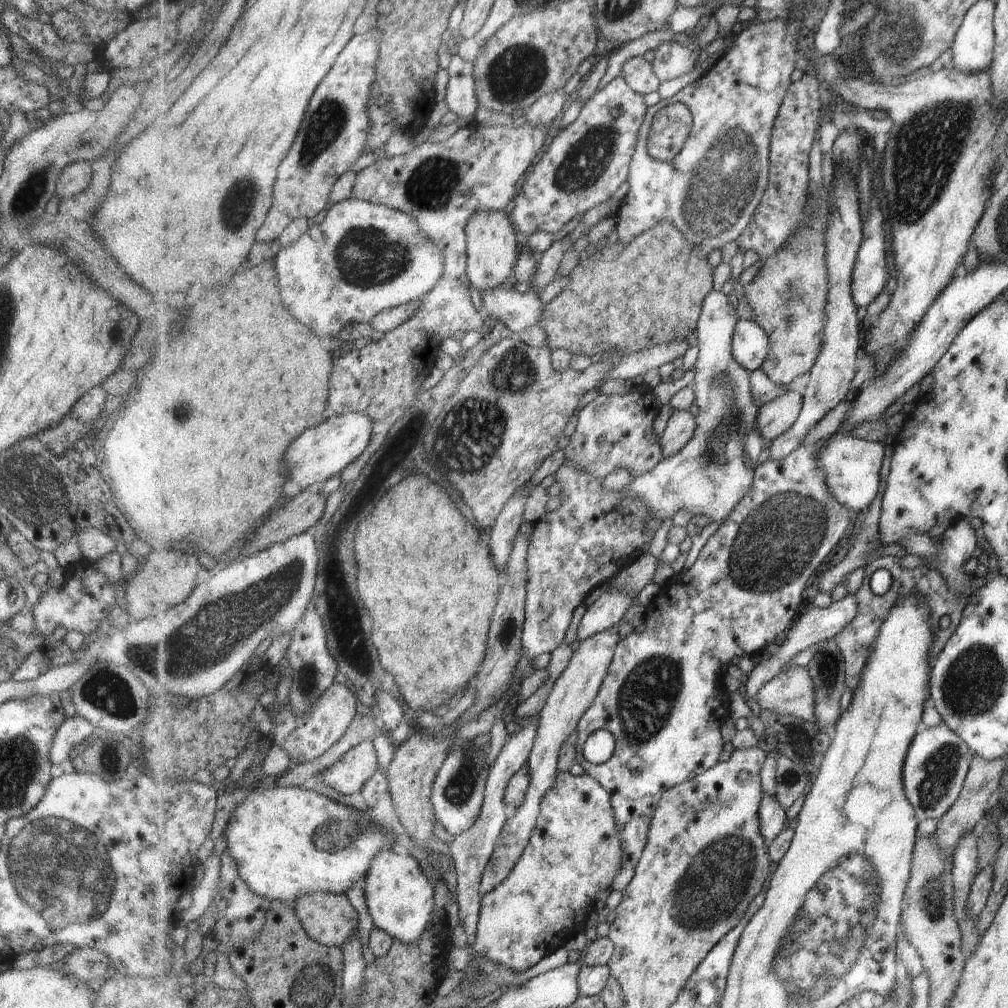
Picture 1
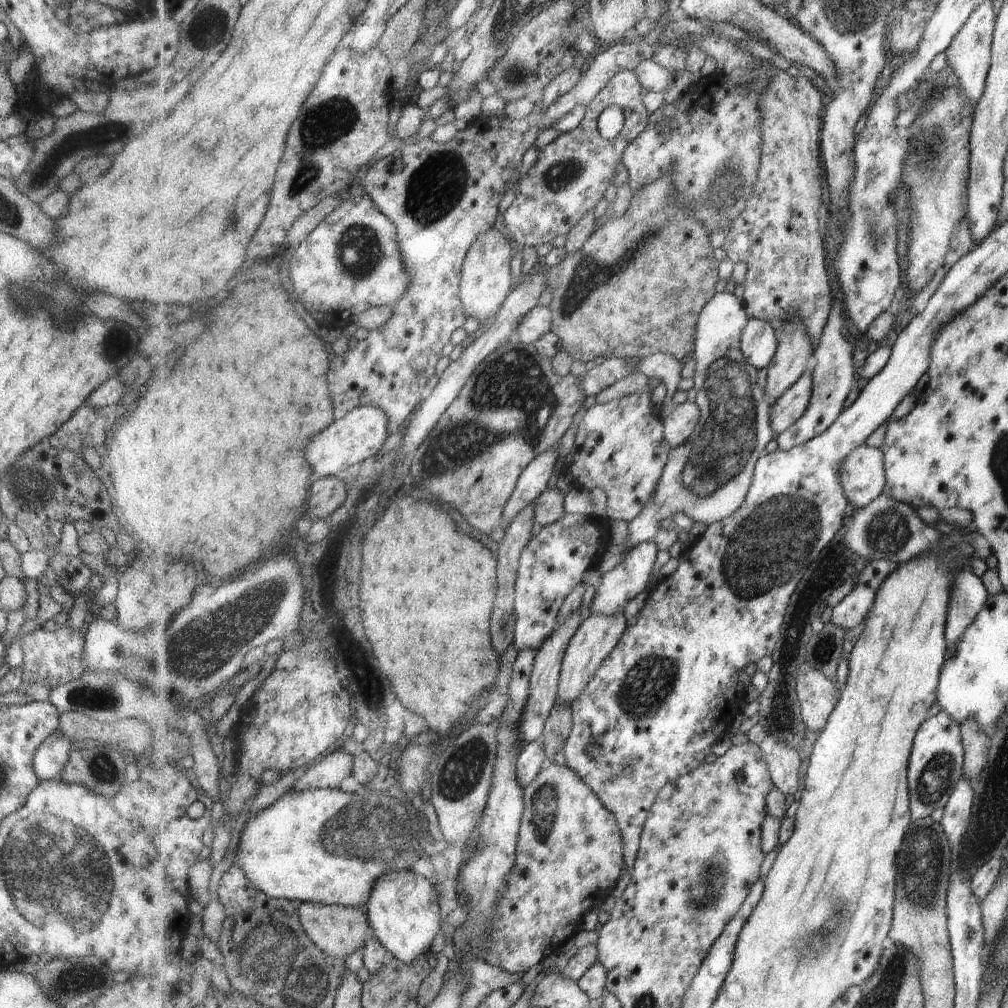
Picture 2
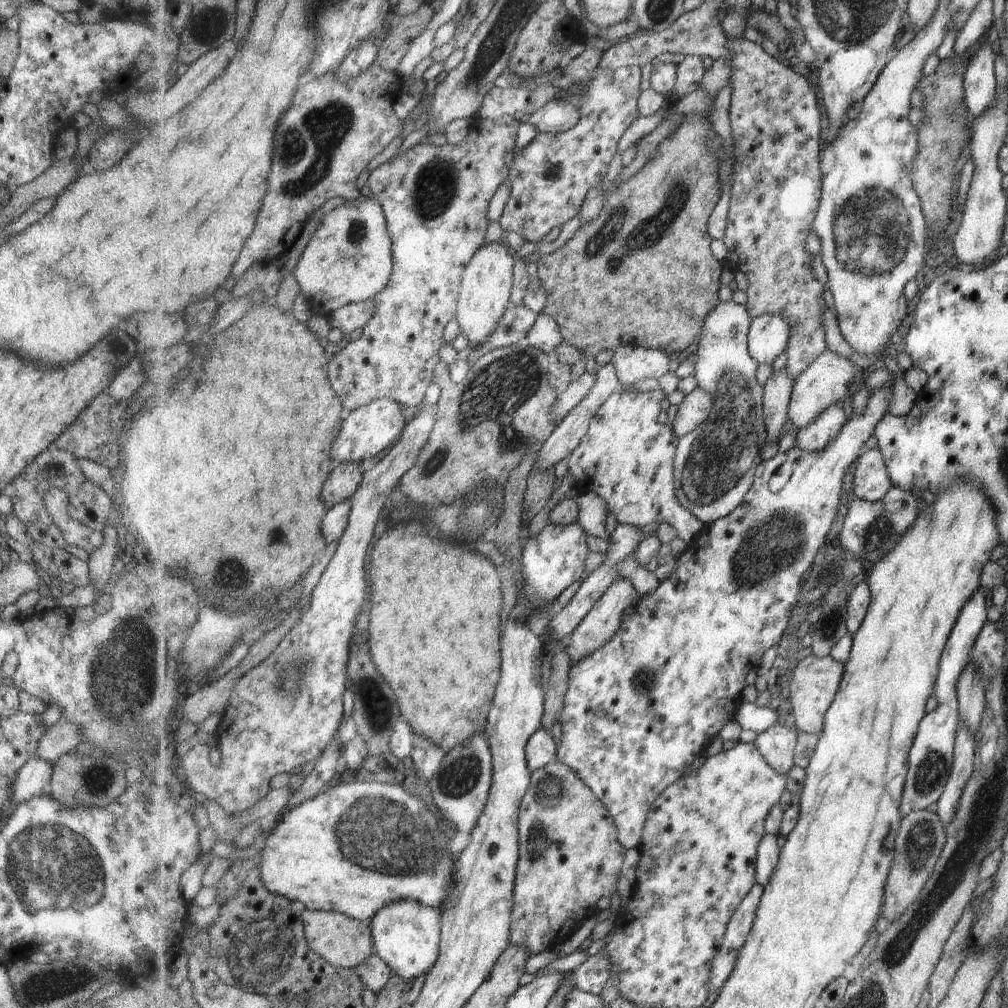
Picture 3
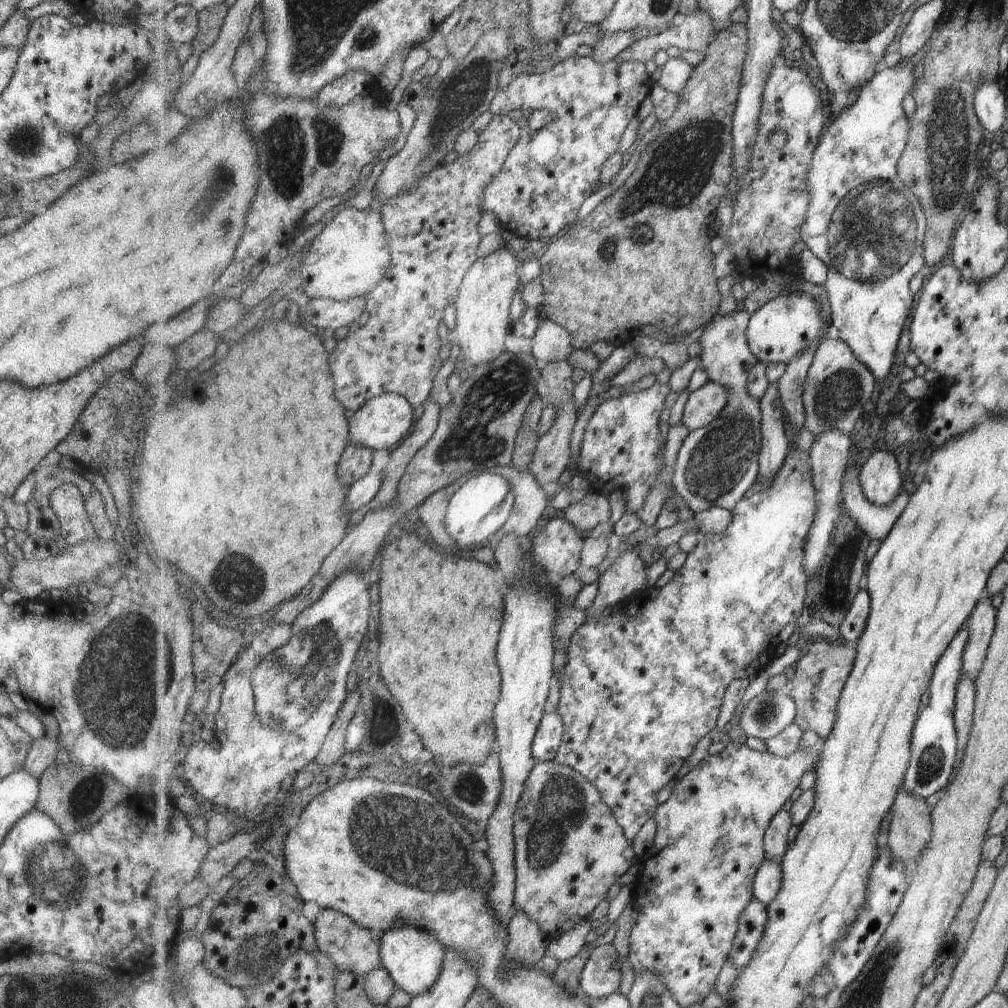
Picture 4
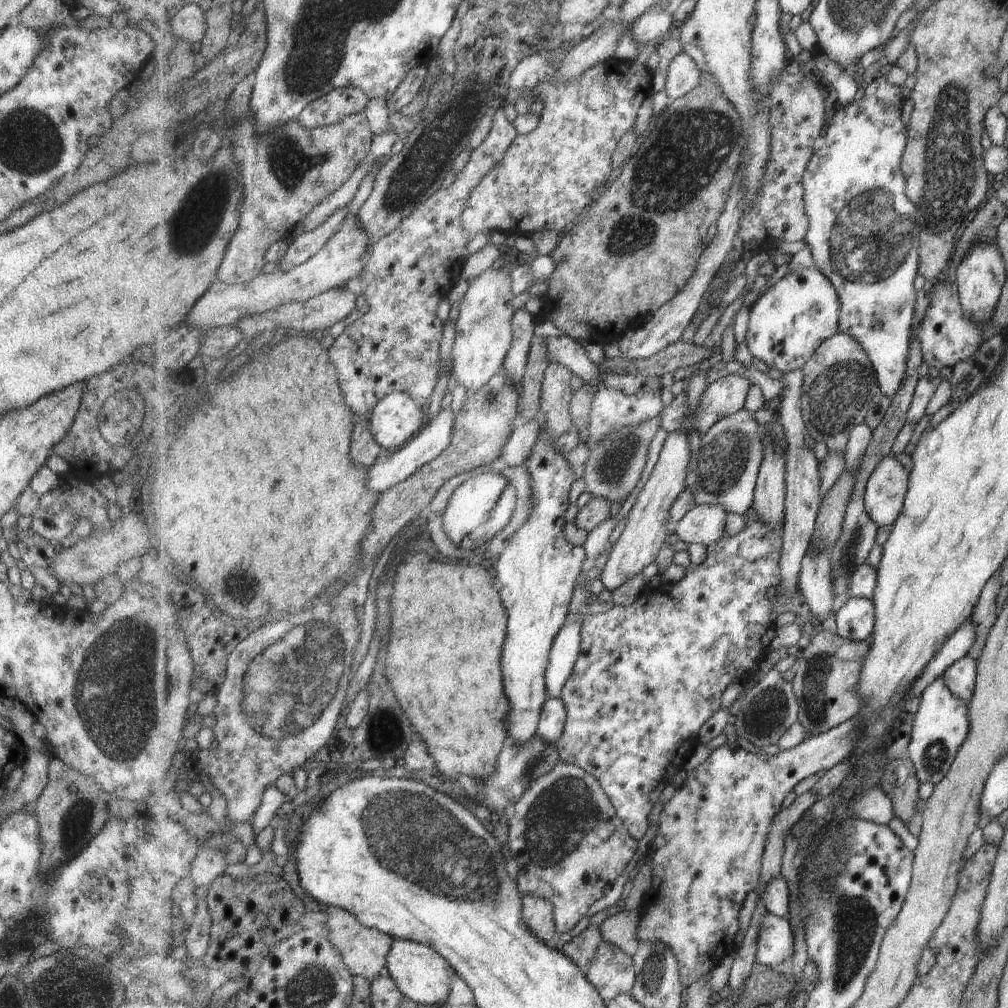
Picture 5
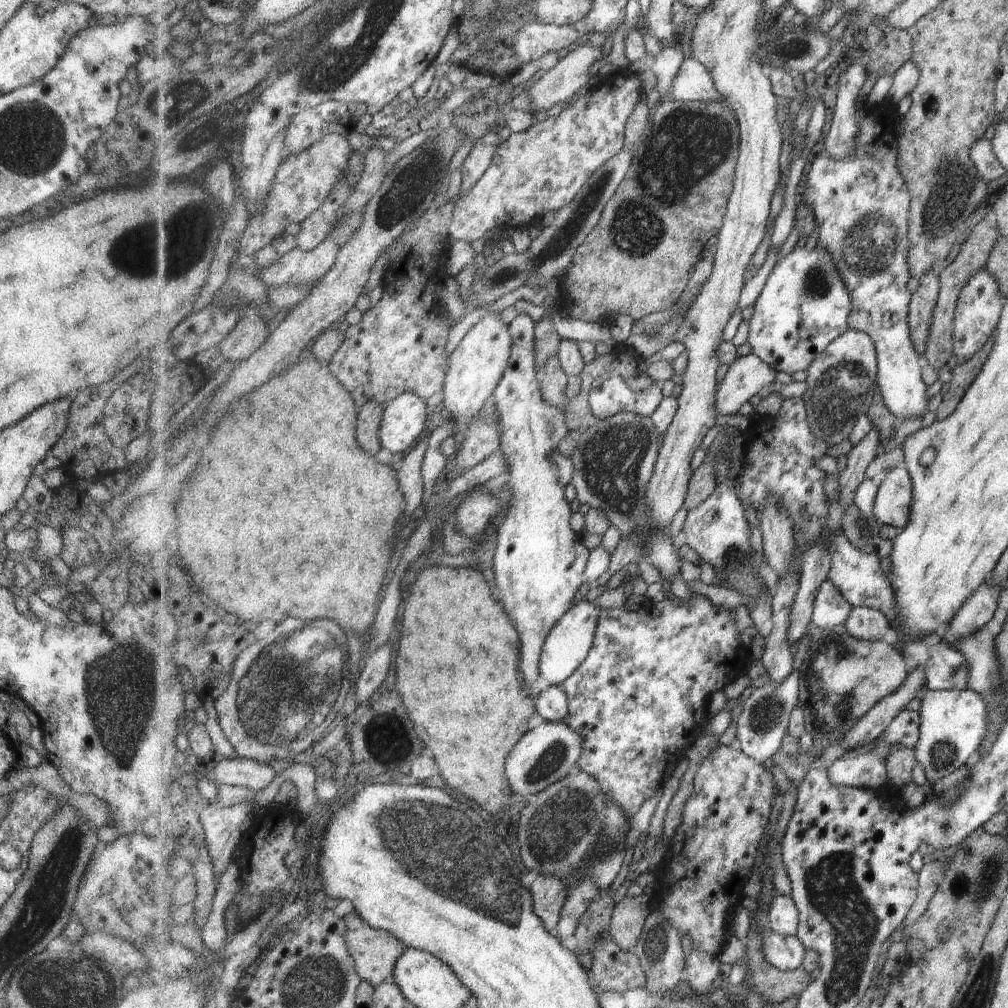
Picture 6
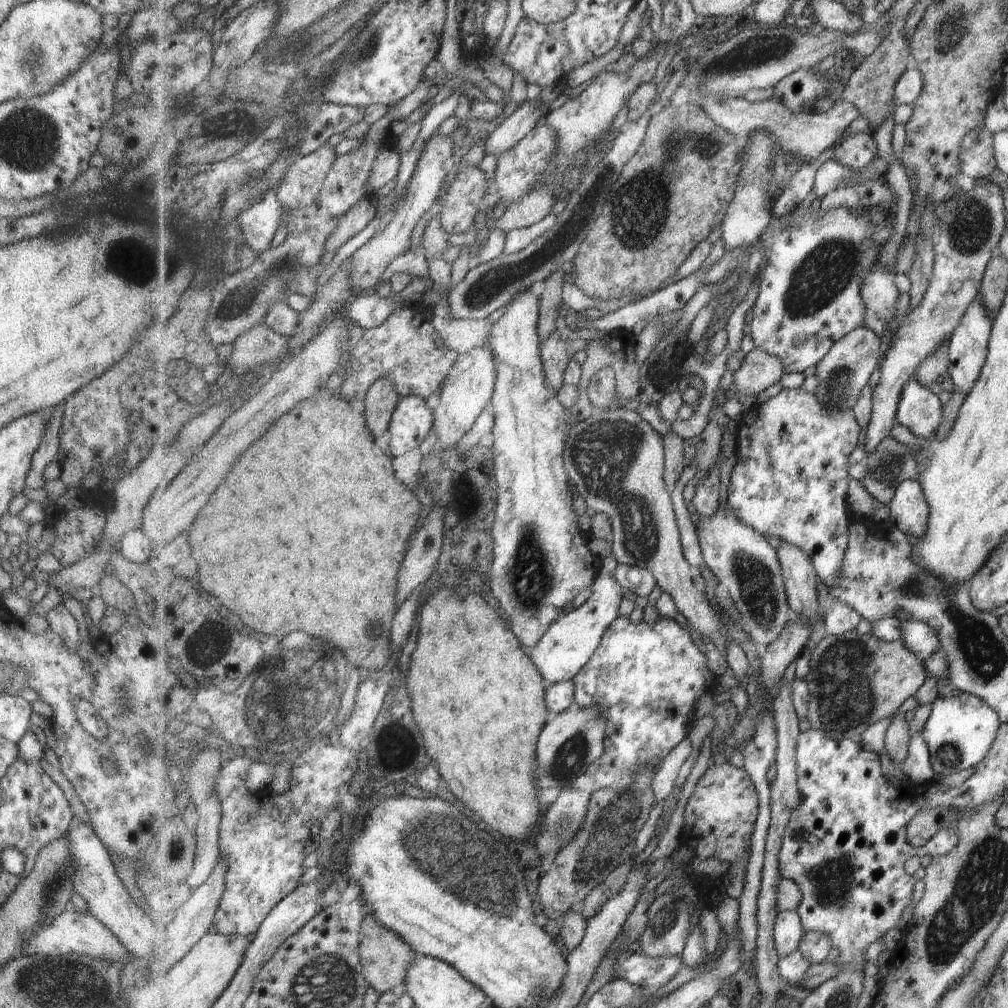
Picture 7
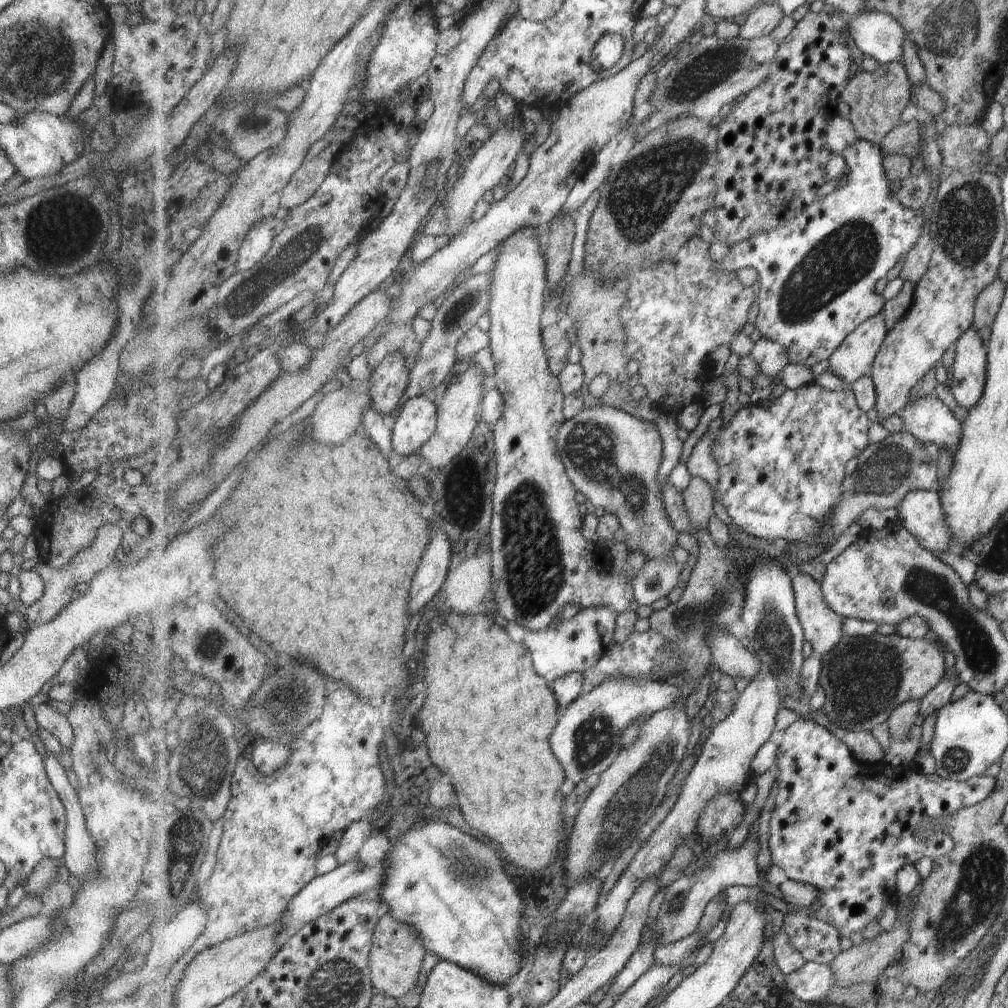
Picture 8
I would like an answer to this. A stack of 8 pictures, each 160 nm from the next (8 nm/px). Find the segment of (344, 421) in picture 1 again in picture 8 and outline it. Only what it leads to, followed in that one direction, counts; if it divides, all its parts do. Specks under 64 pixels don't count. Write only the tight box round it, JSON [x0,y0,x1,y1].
[392,395,439,459]

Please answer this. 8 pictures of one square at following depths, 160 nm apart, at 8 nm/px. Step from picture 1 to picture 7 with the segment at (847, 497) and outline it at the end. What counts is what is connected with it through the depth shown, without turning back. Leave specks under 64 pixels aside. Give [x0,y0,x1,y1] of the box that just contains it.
[888,479,929,539]

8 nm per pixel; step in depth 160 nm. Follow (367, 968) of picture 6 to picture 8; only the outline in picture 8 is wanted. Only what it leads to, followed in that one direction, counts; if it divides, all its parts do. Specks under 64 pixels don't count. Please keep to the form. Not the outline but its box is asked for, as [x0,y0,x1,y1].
[370,912,426,998]

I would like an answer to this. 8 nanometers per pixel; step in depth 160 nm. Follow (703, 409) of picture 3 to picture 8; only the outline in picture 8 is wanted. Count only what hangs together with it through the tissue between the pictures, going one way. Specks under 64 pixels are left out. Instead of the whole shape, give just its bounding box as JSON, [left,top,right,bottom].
[751,337,790,380]

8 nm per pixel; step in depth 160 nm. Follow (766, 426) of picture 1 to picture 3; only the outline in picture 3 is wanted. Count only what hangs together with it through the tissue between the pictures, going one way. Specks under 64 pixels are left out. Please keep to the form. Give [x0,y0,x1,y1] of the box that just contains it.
[788,348,868,430]

